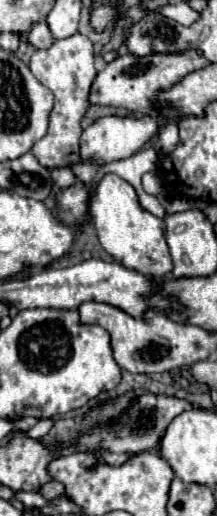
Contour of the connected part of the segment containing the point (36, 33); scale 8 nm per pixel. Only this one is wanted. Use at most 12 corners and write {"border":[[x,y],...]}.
{"border":[[46,22],[28,32],[30,46],[50,48],[52,38]]}

